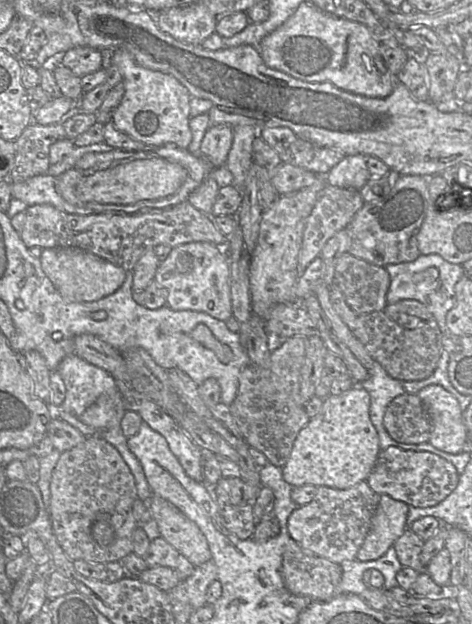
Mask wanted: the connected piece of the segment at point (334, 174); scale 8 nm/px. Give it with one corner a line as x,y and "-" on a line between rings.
346,155
326,175
327,184
360,191
370,178
366,157
363,155

